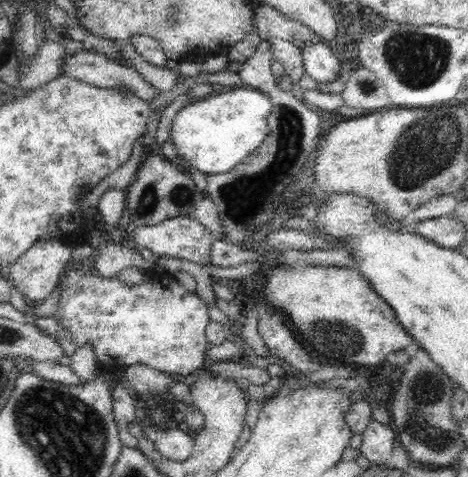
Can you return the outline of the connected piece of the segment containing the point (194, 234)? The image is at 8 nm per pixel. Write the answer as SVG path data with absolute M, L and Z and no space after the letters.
M178 216L154 225L138 226L132 232L131 239L133 243L150 249L154 255L186 259L186 261L194 261L201 265L209 263L209 249L215 240L206 226L189 216Z

